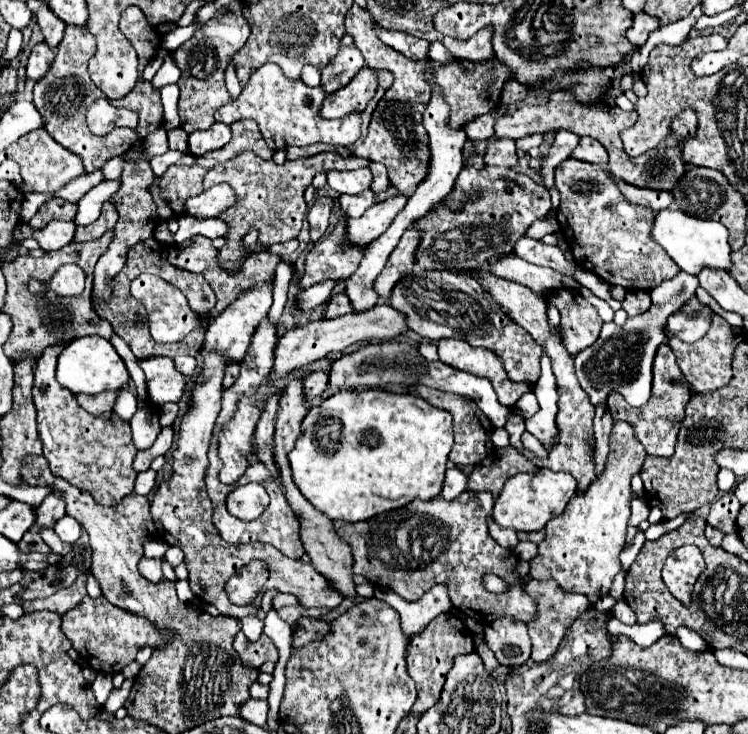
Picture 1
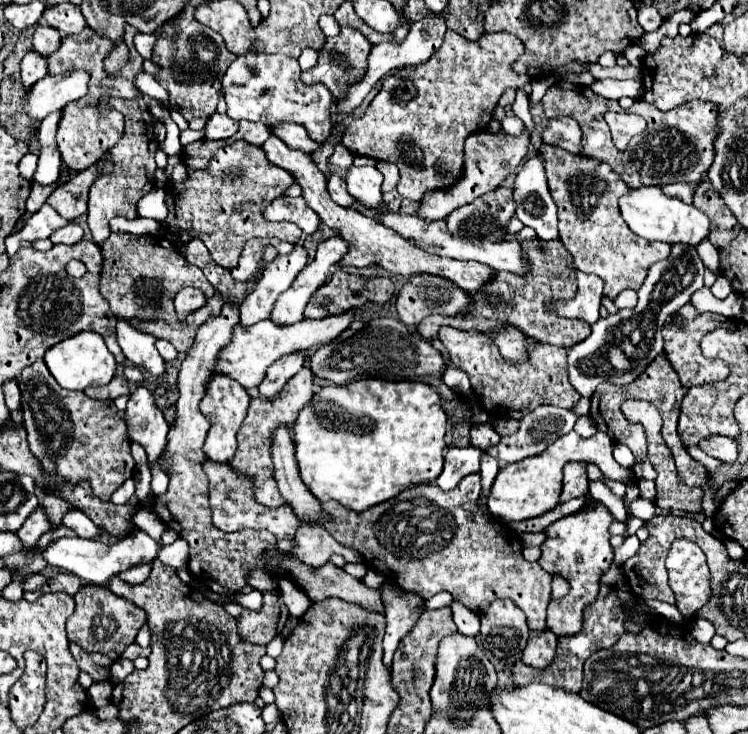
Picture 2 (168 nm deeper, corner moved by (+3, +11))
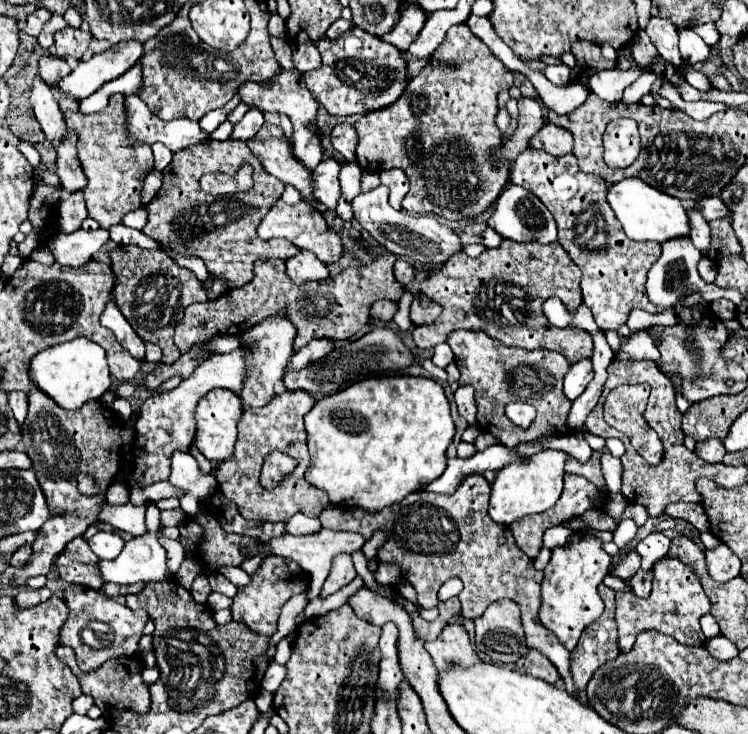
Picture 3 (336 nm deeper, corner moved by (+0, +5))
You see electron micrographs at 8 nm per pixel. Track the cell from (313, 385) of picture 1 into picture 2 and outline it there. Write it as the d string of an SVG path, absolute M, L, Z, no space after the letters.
M303 366L297 376L293 376L289 380L289 384L285 386L285 392L281 392L281 396L277 400L273 400L271 404L267 400L255 398L251 400L247 418L243 420L239 432L237 432L237 454L233 456L233 462L229 462L235 470L247 472L253 480L255 480L255 500L259 500L265 506L281 506L285 500L281 500L281 494L277 492L277 484L273 480L273 462L271 462L271 452L269 452L269 444L271 444L271 432L273 428L277 428L277 424L287 424L289 428L293 426L293 420L297 418L299 410L311 400L313 396L313 378L315 374L311 372L309 366Z

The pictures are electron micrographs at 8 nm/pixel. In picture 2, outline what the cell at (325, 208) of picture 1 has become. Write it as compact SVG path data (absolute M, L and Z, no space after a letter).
M281 196L277 200L273 200L269 204L269 208L265 208L265 218L279 222L279 220L287 220L297 224L305 234L315 234L319 228L321 218L317 216L317 212L313 212L313 208L307 206L305 200L301 198L289 198L289 196Z

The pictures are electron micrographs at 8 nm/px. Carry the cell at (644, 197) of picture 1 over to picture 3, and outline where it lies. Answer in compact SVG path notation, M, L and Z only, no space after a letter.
M720 196L704 198L704 200L696 202L696 206L700 206L700 210L704 210L704 218L708 218L708 220L716 220L716 218L730 218L730 208L722 202L722 198L720 198Z

